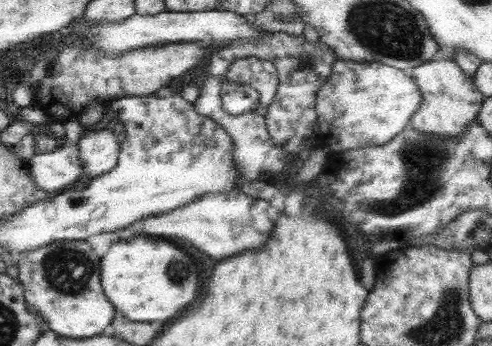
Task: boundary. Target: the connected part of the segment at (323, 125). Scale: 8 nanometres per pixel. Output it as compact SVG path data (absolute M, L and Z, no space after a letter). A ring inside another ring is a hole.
M338 59L333 64L333 72L317 92L317 123L323 142L337 153L367 146L381 146L397 137L409 125L415 110L421 104L422 96L412 75L381 62L351 62Z

